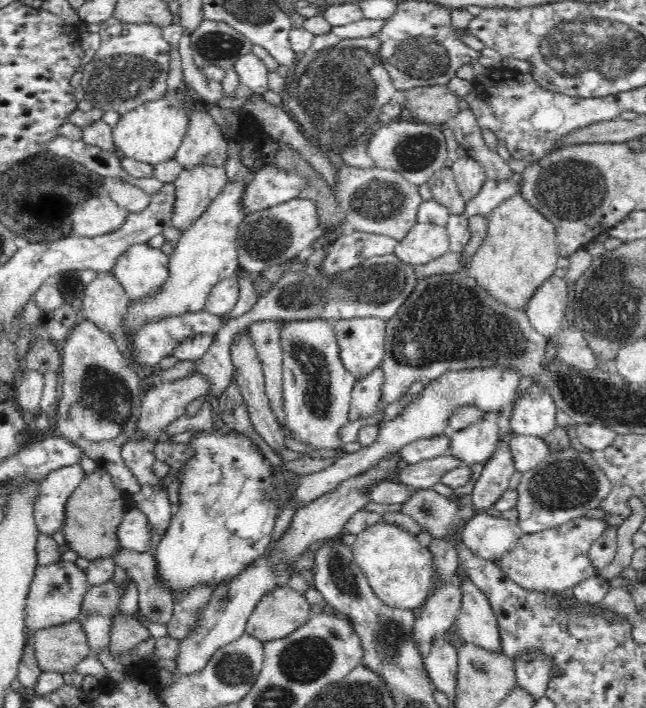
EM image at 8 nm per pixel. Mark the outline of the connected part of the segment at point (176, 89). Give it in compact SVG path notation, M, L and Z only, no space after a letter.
M178 48L170 53L169 78L167 81L167 92L163 98L152 100L135 107L134 110L120 115L117 125L113 129L113 141L115 146L128 158L156 166L158 162L175 158L186 130L188 130L188 112L184 110L186 96L191 92L189 85L184 82L182 71L182 60Z

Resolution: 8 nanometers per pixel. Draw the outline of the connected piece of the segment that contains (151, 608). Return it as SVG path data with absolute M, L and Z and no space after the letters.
M124 548L120 550L112 560L126 570L128 578L138 585L138 610L152 622L167 625L172 620L173 596L158 577L155 556L150 550L144 553L134 553Z

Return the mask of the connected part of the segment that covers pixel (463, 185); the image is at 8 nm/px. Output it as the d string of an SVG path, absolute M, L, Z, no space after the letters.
M461 155L450 169L466 201L474 198L481 191L487 179L484 167L470 156Z

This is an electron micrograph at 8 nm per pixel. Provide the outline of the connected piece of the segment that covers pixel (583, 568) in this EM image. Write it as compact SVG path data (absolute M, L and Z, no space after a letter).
M584 516L550 530L534 534L522 533L514 548L500 558L498 566L504 575L526 590L569 593L570 589L580 584L582 580L600 575L601 571L590 561L589 551L590 546L602 536L604 530L606 530L604 519Z

